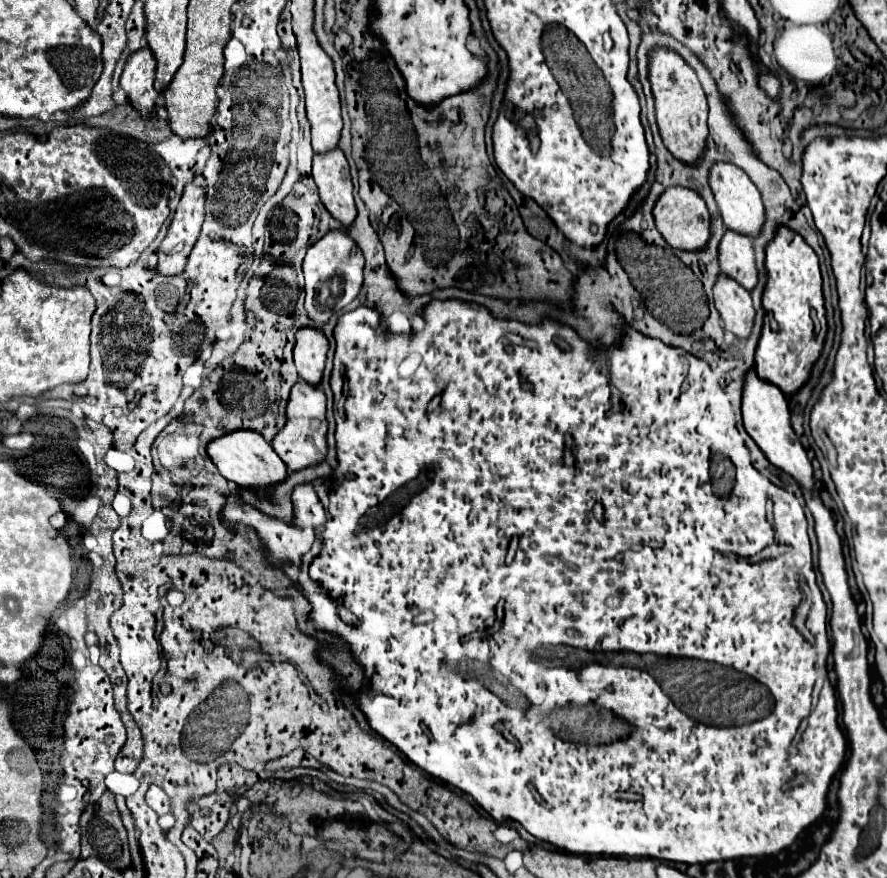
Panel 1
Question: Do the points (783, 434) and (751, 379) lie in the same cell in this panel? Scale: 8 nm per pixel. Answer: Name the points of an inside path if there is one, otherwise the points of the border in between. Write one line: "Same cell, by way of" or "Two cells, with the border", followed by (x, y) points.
Same cell, by way of (764, 407)

